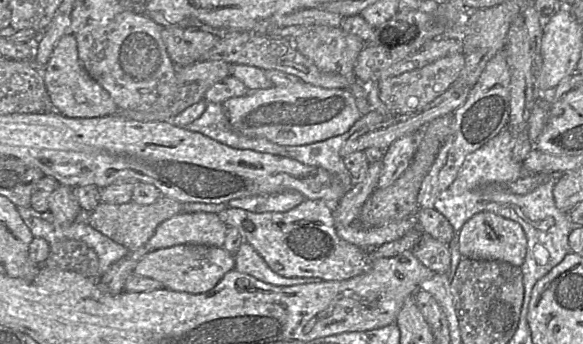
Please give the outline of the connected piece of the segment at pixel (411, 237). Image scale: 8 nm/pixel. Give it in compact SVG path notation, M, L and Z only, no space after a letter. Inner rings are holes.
M304 199L287 212L254 213L227 208L217 214L228 227L236 228L244 242L253 246L268 266L283 277L347 280L362 274L373 259L412 252L426 236L416 226L402 238L366 251L338 237L332 211L333 206L323 200Z

